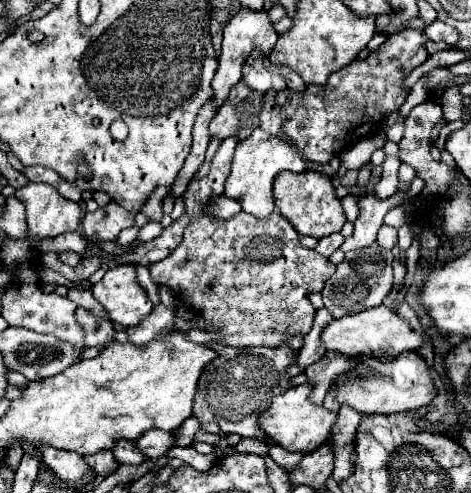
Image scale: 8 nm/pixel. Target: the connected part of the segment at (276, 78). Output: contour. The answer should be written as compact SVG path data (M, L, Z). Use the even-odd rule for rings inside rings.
M252 52L252 56L246 60L242 80L256 92L280 92L286 88L286 82L280 74L266 70L264 56L260 56L260 52Z

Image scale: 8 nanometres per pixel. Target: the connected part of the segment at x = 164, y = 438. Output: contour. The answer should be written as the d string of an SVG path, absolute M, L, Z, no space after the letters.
M156 430L146 432L146 434L140 436L140 440L136 442L136 446L144 452L144 456L146 456L146 458L152 458L152 460L166 456L168 450L170 450L174 444L176 444L174 436L170 436L168 432L156 432Z

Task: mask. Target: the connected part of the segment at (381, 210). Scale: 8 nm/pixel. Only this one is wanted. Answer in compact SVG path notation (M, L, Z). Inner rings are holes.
M364 192L364 196L360 198L360 216L354 222L354 234L350 238L346 238L346 242L342 244L342 252L348 250L360 250L372 242L376 242L378 230L382 226L382 220L386 216L386 212L392 206L401 205L404 201L404 194L394 194L388 200L378 200L374 198L372 192Z

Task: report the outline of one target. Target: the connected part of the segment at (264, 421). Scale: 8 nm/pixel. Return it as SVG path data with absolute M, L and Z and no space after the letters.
M302 384L302 386L296 386L296 388L290 388L288 392L276 396L272 400L272 404L258 416L258 424L260 424L260 430L268 436L268 440L272 440L274 444L282 446L284 450L288 452L302 452L302 454L308 454L308 452L314 452L320 444L324 444L324 440L330 438L332 434L332 426L336 422L336 416L328 410L324 410L322 406L316 408L310 400L308 400L308 394L310 394L310 386L308 384Z

